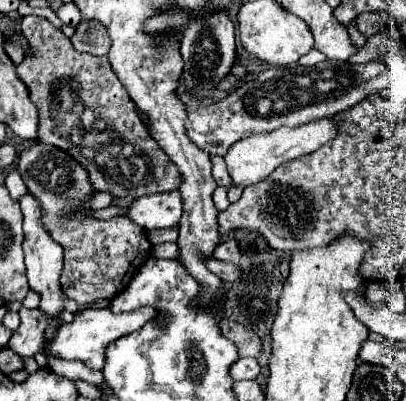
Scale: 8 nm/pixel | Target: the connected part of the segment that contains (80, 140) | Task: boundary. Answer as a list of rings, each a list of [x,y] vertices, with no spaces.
[[[24,16],[22,18],[22,36],[32,46],[32,56],[26,56],[22,64],[16,66],[18,76],[30,90],[30,98],[36,102],[36,108],[40,112],[40,128],[38,128],[38,140],[44,144],[52,144],[66,154],[70,154],[80,166],[86,168],[90,184],[98,192],[108,192],[112,196],[128,196],[128,198],[140,198],[148,194],[158,192],[170,192],[178,190],[178,168],[170,162],[166,152],[156,144],[154,140],[154,172],[130,172],[138,162],[138,152],[132,146],[138,140],[148,140],[148,130],[140,122],[134,102],[130,100],[126,88],[116,78],[108,58],[96,58],[92,54],[76,52],[70,44],[70,40],[62,34],[60,28],[52,26],[46,18],[40,16]]]

